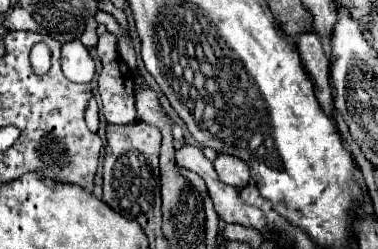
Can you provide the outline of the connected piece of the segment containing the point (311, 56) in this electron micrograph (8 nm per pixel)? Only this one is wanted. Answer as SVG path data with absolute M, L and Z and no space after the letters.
M303 32L297 36L297 50L301 54L303 66L317 88L317 100L321 108L333 116L333 96L329 84L329 60L323 52L321 40L315 32Z

